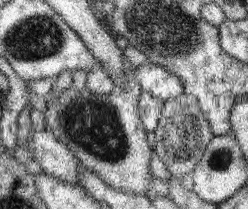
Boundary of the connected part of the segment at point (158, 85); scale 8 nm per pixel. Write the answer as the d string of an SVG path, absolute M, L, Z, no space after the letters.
M148 62L139 65L133 76L140 84L141 91L148 91L163 102L183 93L180 78L177 75L172 75L165 67L155 63Z

